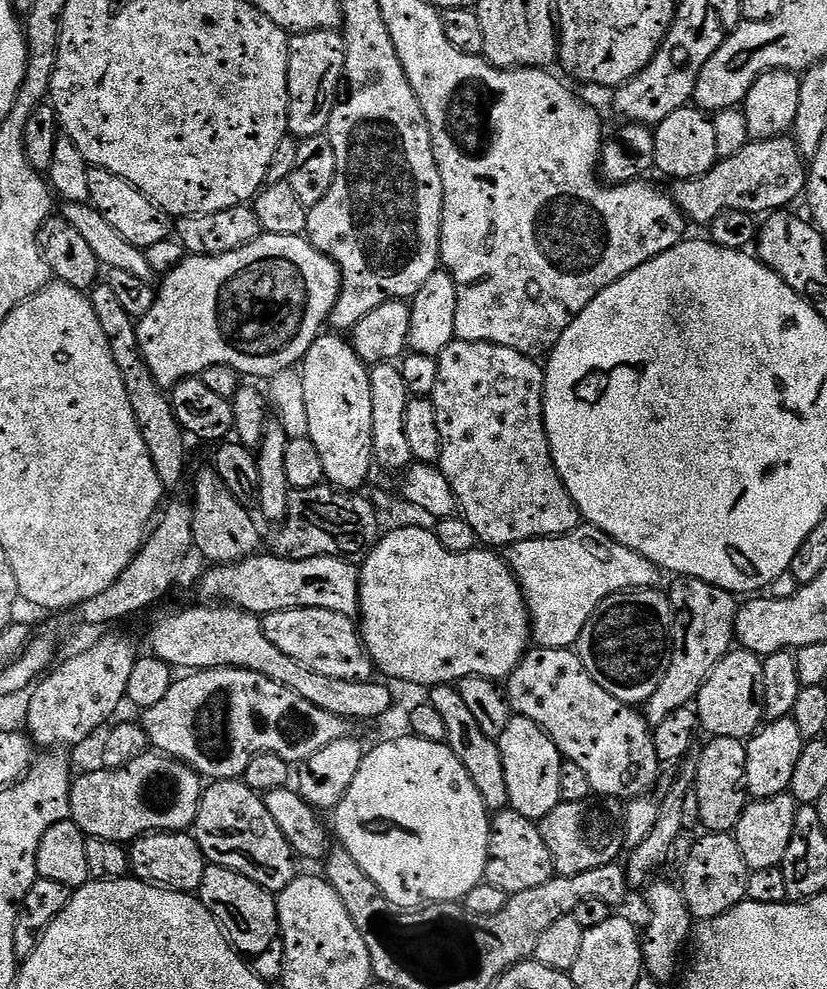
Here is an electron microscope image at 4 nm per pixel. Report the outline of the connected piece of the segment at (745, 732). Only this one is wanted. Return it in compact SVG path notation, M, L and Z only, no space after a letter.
M730 650L719 660L704 679L699 692L694 697L694 711L701 729L708 731L709 737L732 736L735 740L747 741L756 735L762 720L758 715L758 693L761 691L763 659L754 652Z

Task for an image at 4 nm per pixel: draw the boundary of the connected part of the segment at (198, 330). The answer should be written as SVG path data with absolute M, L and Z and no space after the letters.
M261 234L241 248L220 253L217 256L185 255L180 263L163 273L161 280L164 281L160 284L160 292L158 288L148 312L139 317L135 327L136 338L140 343L140 356L144 359L144 364L153 379L165 390L171 389L172 385L178 383L179 380L199 377L200 373L206 370L206 366L215 364L230 366L235 372L241 373L245 377L264 376L263 378L271 378L284 368L299 365L316 337L321 335L323 328L320 327L326 324L332 307L335 306L336 299L340 296L340 271L335 262L330 257L323 256L304 236L283 236L282 234Z

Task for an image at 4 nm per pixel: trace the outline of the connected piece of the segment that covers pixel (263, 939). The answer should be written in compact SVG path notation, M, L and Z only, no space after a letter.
M205 867L198 899L216 919L229 944L245 957L260 956L272 943L277 943L280 919L276 913L276 896L250 882L250 878L229 868Z

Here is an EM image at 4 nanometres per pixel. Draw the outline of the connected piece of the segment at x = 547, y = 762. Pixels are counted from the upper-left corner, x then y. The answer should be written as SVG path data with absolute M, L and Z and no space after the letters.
M513 715L498 737L500 761L504 771L503 795L508 795L511 811L522 814L527 820L541 821L562 803L560 796L560 764L562 757L558 746L536 723L525 716Z

